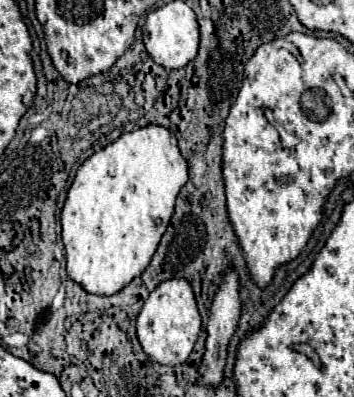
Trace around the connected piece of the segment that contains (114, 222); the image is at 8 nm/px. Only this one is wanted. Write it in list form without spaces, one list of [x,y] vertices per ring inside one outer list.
[[[149,124],[145,128],[127,132],[107,148],[87,158],[81,164],[67,192],[65,206],[61,212],[69,278],[75,280],[85,292],[99,296],[111,296],[125,288],[133,278],[139,278],[157,250],[157,244],[169,224],[169,218],[173,216],[175,198],[187,180],[187,160],[181,156],[173,134],[163,126]]]

